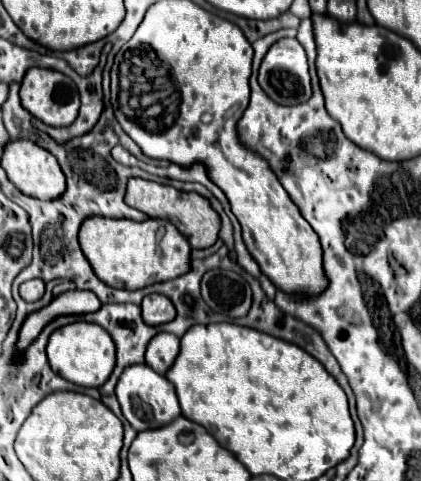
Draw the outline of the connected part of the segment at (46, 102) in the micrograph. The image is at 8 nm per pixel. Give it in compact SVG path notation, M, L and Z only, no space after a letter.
M31 68L21 82L21 104L27 112L49 126L69 126L79 114L79 90L69 76L57 70Z

